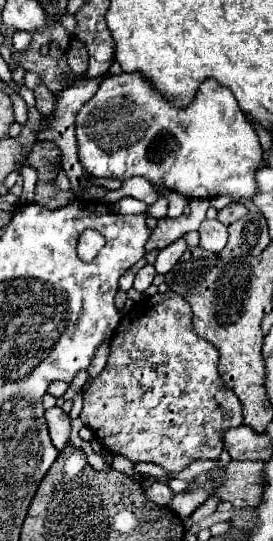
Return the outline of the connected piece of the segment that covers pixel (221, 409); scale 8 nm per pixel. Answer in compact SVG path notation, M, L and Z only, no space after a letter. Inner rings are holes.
M173 290L137 302L121 318L123 322L111 338L107 366L85 388L81 412L81 420L111 454L121 454L131 462L151 462L177 474L195 460L217 460L223 450L223 430L243 422L237 396L221 384L217 370L219 352L211 342L195 334L191 318L191 306Z

